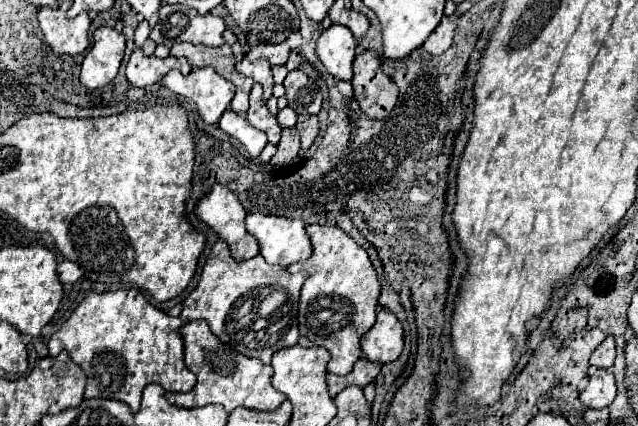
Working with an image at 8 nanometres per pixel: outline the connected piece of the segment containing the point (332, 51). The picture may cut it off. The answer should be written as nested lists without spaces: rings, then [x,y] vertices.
[[[332,25],[316,41],[316,55],[330,75],[340,81],[352,79],[356,39],[344,25]]]

